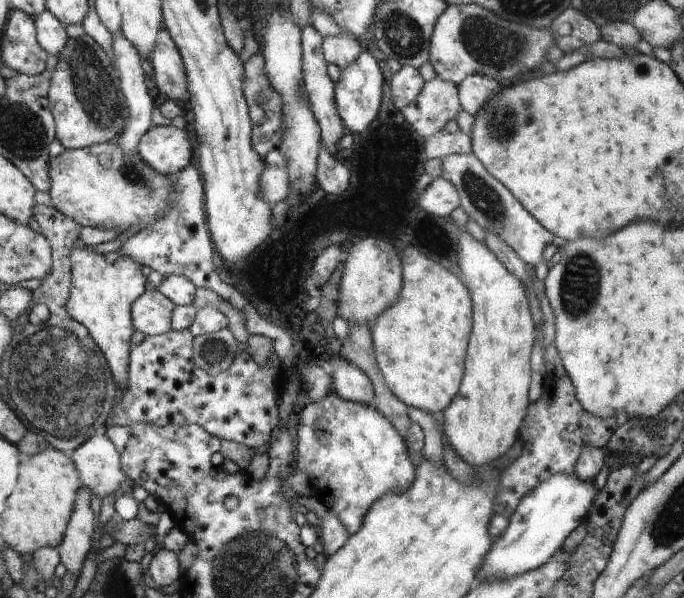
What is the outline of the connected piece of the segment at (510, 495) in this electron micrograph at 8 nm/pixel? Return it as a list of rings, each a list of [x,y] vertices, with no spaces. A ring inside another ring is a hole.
[[[547,374],[542,384],[542,395],[535,402],[528,402],[526,416],[520,422],[518,434],[523,444],[522,454],[512,462],[512,466],[503,470],[496,496],[494,496],[495,514],[509,518],[517,511],[524,494],[530,494],[536,488],[536,484],[548,480],[550,476],[558,472],[575,473],[574,466],[580,452],[586,446],[596,446],[596,448],[605,450],[610,434],[613,435],[614,430],[618,428],[616,422],[612,418],[612,426],[610,426],[610,418],[605,420],[585,412],[566,374],[562,377]]]

